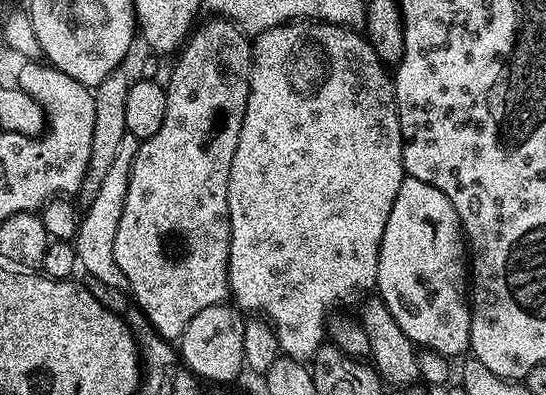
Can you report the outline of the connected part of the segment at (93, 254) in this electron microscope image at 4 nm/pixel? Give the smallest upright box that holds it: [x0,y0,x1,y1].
[73,135,140,290]

